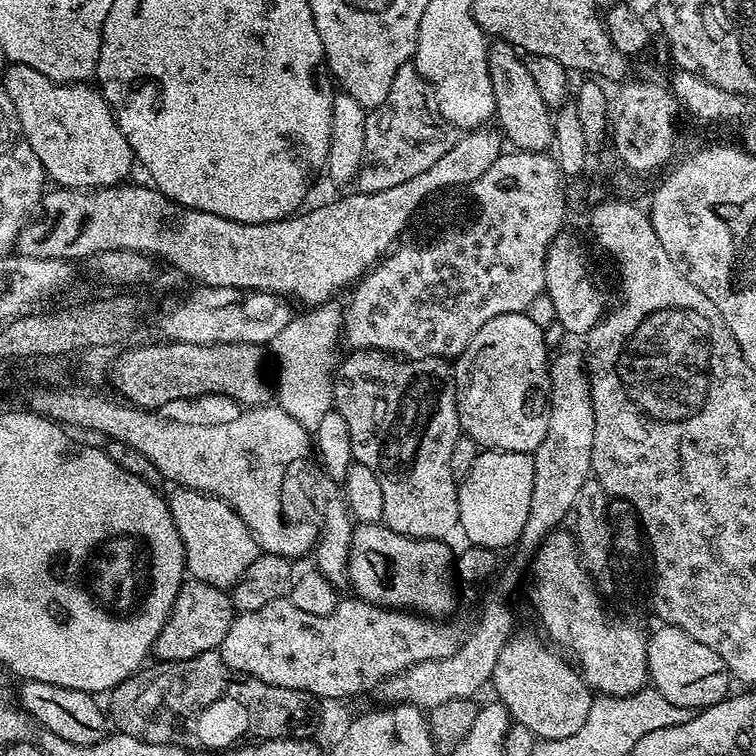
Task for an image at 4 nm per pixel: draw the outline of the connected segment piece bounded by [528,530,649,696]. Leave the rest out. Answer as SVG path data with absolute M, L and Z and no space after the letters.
M562 531L549 533L533 556L530 567L533 584L528 600L540 615L540 624L545 632L543 635L549 641L557 640L552 642L567 653L593 693L634 696L649 683L648 636L634 621L604 613L600 605L602 593L584 565L575 535L571 531Z

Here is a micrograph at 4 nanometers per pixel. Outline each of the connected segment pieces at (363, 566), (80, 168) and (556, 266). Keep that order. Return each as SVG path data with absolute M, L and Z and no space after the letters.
M357 523L352 529L352 541L350 542L350 554L348 555L348 575L347 583L352 583L352 588L357 597L362 600L368 600L371 604L379 604L382 608L403 608L410 612L415 612L421 616L429 618L448 618L448 615L456 608L456 588L452 585L454 581L454 552L447 548L444 540L419 540L418 538L410 538L398 534L394 530L390 530L383 524L359 524Z
M9 63L7 67L2 87L10 94L10 102L14 102L30 150L38 154L38 162L42 162L47 179L53 185L110 188L131 177L128 175L132 172L132 164L134 168L134 157L130 142L126 142L112 107L91 83L62 84L25 64Z
M561 231L555 236L546 254L546 282L544 292L554 302L556 323L564 327L565 333L583 337L606 315L604 296L592 277L592 268L588 265L588 256L584 248L568 233Z

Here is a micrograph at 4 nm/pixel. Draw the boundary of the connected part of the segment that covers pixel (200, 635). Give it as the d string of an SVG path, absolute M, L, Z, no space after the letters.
M185 579L180 593L156 639L154 656L157 661L189 660L219 649L234 619L231 595L223 587L201 580Z

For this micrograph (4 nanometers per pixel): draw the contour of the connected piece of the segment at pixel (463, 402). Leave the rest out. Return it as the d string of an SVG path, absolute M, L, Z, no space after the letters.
M515 312L490 318L454 360L461 433L484 450L533 453L546 437L549 363L544 329L527 314Z

